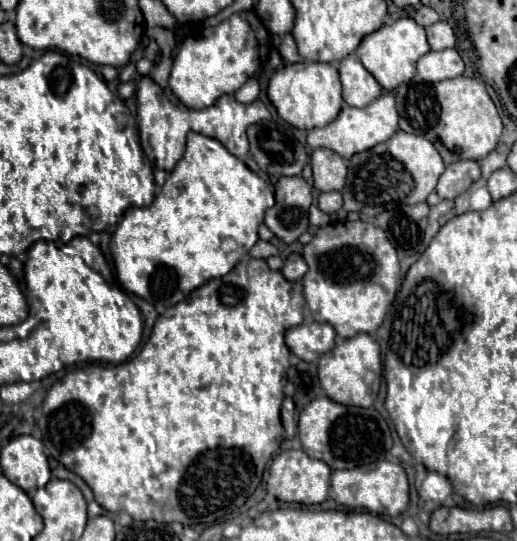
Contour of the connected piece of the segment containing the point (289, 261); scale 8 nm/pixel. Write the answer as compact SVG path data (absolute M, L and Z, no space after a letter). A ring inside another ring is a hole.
M290 253L290 255L286 257L284 267L282 267L282 275L284 275L288 281L302 279L306 271L308 271L308 265L306 265L306 261L302 259L302 255L298 255L298 253Z

